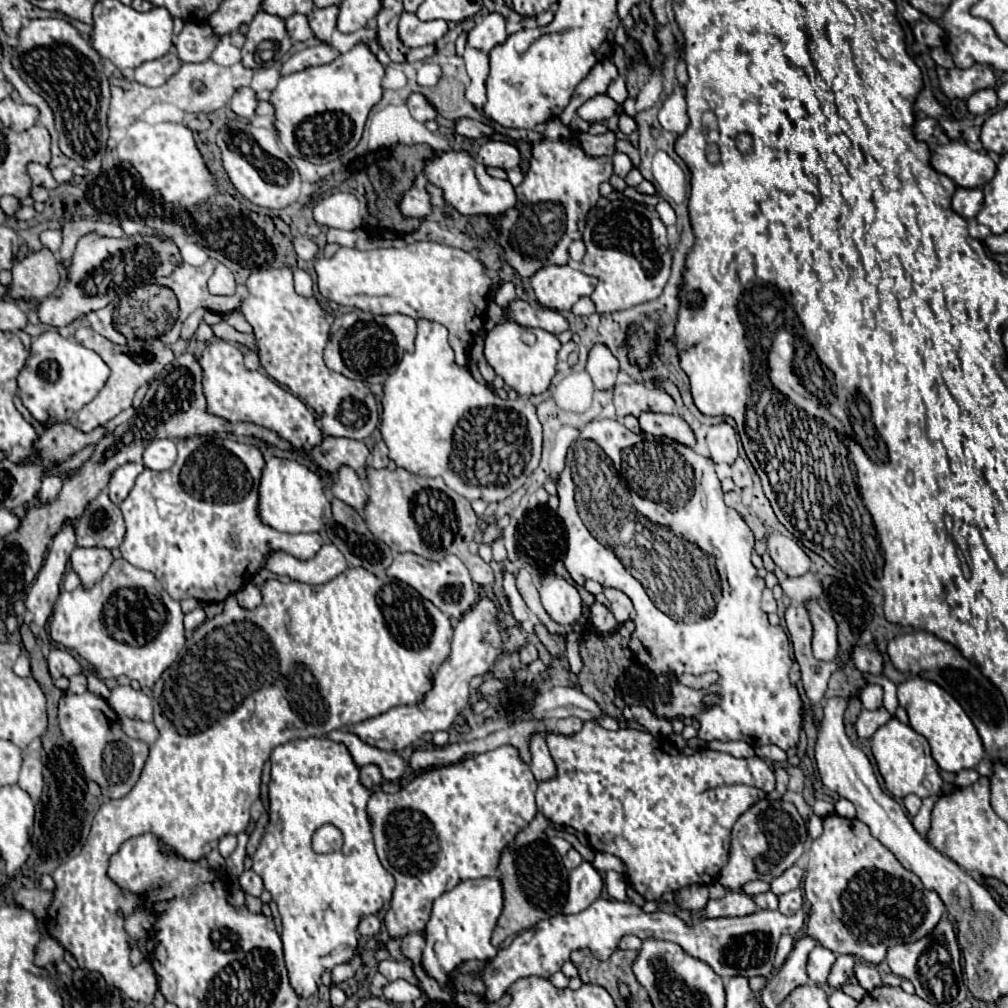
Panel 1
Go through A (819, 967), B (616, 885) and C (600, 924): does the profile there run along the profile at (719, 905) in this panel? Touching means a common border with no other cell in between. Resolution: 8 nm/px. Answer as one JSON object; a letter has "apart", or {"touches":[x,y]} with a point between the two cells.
{"A":"apart","B":"apart","C":{"touches":[728,916]}}

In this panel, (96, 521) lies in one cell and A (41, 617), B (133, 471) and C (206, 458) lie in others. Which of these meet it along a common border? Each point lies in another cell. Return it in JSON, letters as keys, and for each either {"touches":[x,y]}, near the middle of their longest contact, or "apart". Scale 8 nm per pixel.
{"A":{"touches":[75,533]},"B":{"touches":[110,500]},"C":{"touches":[123,524]}}

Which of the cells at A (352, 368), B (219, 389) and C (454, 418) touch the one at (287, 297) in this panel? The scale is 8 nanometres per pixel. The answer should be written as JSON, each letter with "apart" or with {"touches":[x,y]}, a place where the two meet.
{"A":{"touches":[327,365]},"B":{"touches":[298,397]},"C":{"touches":[380,421]}}

